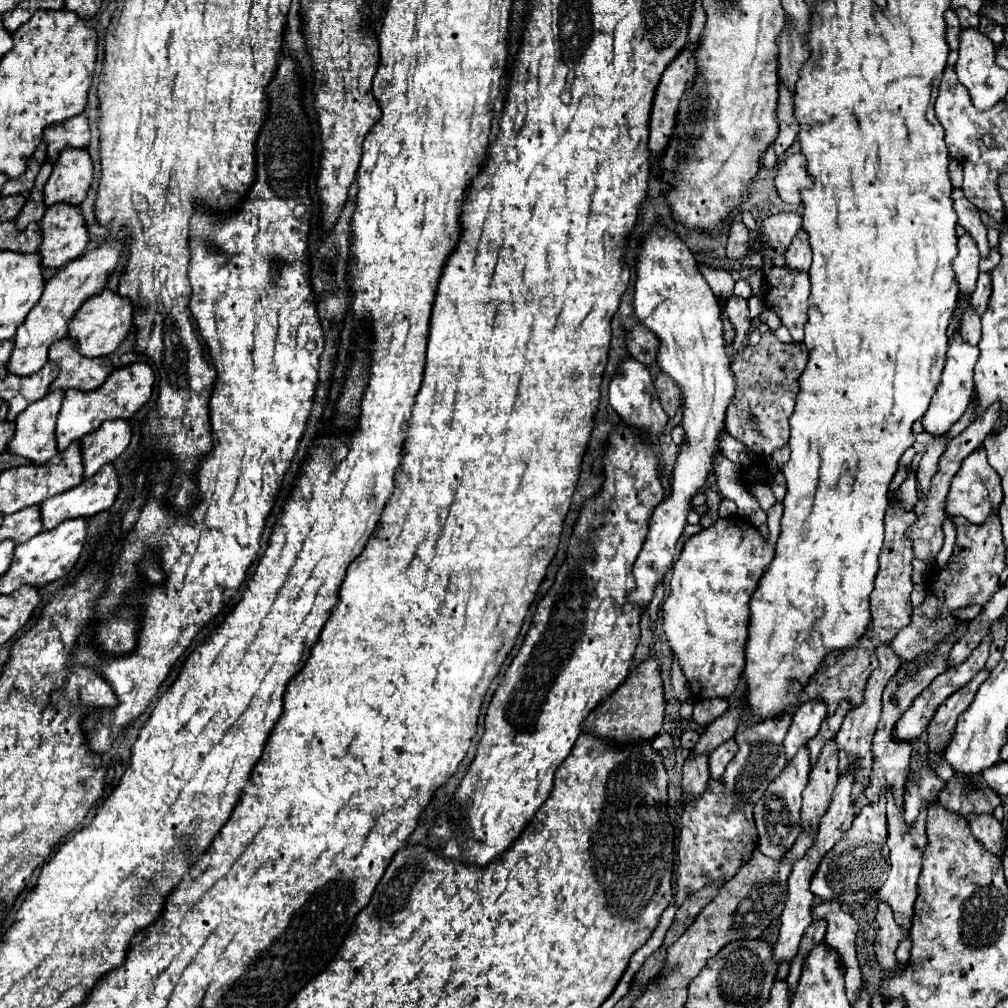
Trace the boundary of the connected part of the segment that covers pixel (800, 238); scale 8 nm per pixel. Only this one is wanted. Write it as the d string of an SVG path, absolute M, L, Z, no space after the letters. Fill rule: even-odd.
M800 230L794 236L784 258L786 258L786 268L790 268L790 270L804 270L806 272L810 268L812 250L810 250L810 244L808 244L808 234L804 230Z

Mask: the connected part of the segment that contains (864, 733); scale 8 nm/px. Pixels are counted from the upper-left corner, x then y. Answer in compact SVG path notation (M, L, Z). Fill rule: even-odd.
M890 642L878 646L878 660L880 660L880 666L868 678L868 686L866 686L866 692L864 692L864 702L860 706L852 708L846 714L846 718L842 722L842 728L836 734L836 744L838 744L838 752L840 752L840 772L846 772L848 766L854 762L858 766L856 780L862 782L864 786L866 786L866 768L864 766L872 766L872 736L876 732L876 724L878 724L880 712L882 712L882 690L884 690L884 684L900 668L900 658L896 658Z

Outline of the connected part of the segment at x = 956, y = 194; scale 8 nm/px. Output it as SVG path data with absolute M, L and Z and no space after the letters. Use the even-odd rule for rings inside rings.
M962 188L952 190L952 202L954 202L956 214L958 214L958 224L976 240L976 244L982 252L982 258L986 258L988 252L990 252L990 246L988 246L988 240L986 240L986 226L980 220L978 208L972 202L966 200Z

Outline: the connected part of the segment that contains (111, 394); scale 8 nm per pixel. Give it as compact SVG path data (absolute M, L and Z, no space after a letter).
M136 362L126 368L114 370L110 378L96 388L96 392L80 392L80 390L66 390L62 408L58 412L58 424L56 424L56 442L58 452L62 452L70 442L80 440L82 436L94 432L100 428L104 420L130 420L136 410L140 410L152 396L154 386L154 372L148 364Z

